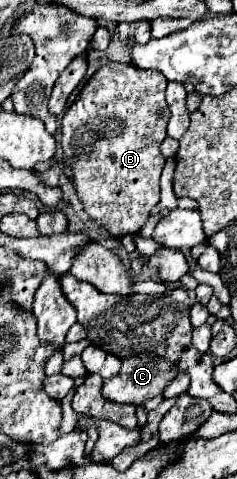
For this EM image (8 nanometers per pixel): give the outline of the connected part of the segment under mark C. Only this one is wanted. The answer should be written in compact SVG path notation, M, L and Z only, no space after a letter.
M138 354L138 356L122 358L120 372L102 382L102 396L110 402L138 406L138 404L162 394L164 388L176 378L176 374L178 374L178 368L172 362L168 362L166 358L158 358L156 354Z

